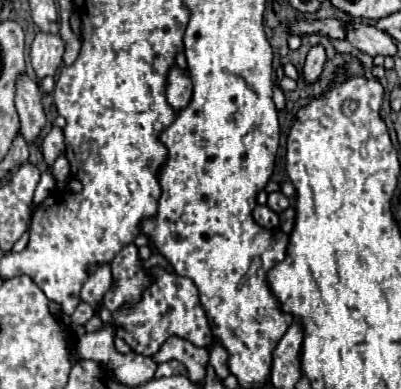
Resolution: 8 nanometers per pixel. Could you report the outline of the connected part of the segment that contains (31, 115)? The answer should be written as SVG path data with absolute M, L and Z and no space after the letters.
M20 74L16 82L16 110L20 116L20 132L24 140L30 144L40 134L46 118L40 104L38 84L28 76Z

